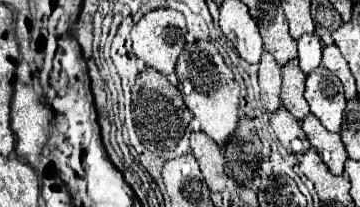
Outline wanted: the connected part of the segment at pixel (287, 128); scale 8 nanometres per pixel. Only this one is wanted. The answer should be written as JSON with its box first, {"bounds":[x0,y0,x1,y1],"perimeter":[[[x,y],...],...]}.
{"bounds":[271,106,309,154],"perimeter":[[[279,106],[279,110],[271,116],[271,128],[277,134],[277,140],[291,154],[305,154],[309,150],[309,142],[301,130],[301,124],[289,114],[289,110],[285,110],[285,106]]]}

